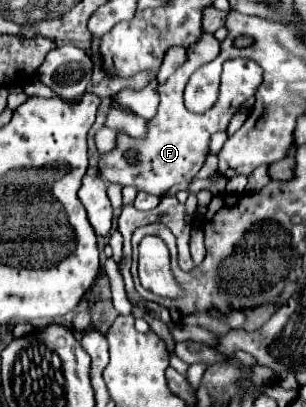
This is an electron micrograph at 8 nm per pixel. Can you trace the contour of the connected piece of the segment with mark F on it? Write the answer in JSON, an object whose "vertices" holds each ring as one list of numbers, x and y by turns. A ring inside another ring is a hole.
{"vertices":[[204,33,200,37,200,43,188,47,188,61,176,71,176,75,168,79,168,83,158,87,160,105,156,117,148,121,146,139,134,139,126,133,118,133,116,149,100,157,100,171,106,181,120,183,122,187,134,185,138,187,138,191,146,191,158,197,172,193,174,189,186,187,192,181,192,177,200,171,200,167,206,161,206,145,210,141,210,135,216,131,226,131,234,113,242,107,244,101,256,95,256,89,262,83,262,71,255,61,246,58,230,59,223,64,220,97,216,105,202,115,190,113,182,103,184,85,198,67,216,59,218,53,220,53,220,41,210,33],[128,151,136,151,134,163,128,161]]}

